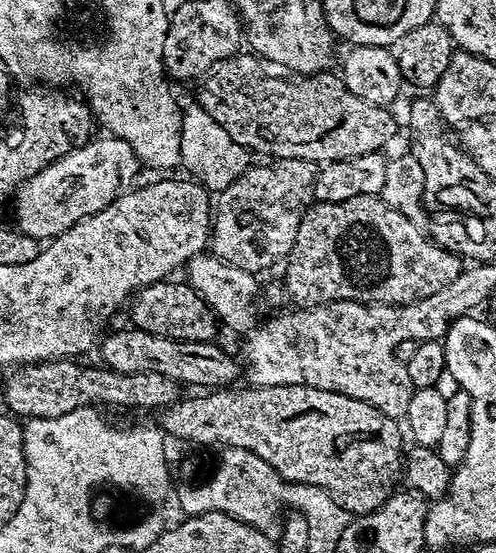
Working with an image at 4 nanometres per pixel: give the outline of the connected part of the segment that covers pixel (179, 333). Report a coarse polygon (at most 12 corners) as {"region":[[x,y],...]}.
{"region":[[164,279],[130,302],[130,324],[173,340],[214,342],[214,310]]}

